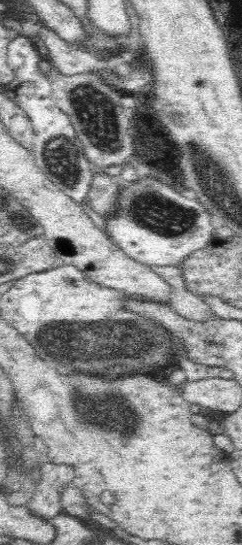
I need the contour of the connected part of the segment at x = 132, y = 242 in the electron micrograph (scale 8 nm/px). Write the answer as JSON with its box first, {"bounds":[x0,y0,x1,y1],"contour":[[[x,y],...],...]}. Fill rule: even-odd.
{"bounds":[102,176,218,266],"contour":[[[144,176],[134,182],[124,182],[113,202],[115,209],[111,215],[102,215],[102,230],[124,254],[142,264],[152,266],[176,266],[196,249],[210,247],[218,241],[211,225],[210,214],[192,196],[174,190],[160,178]]]}

